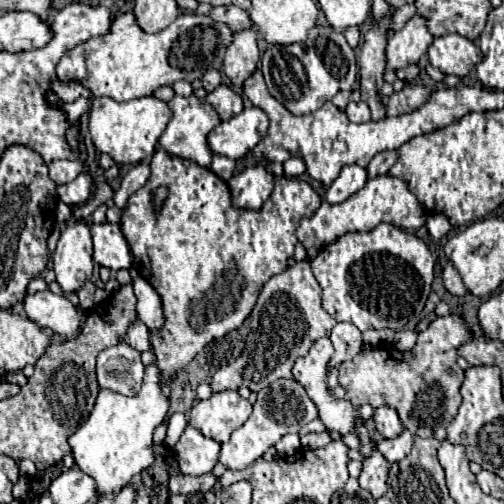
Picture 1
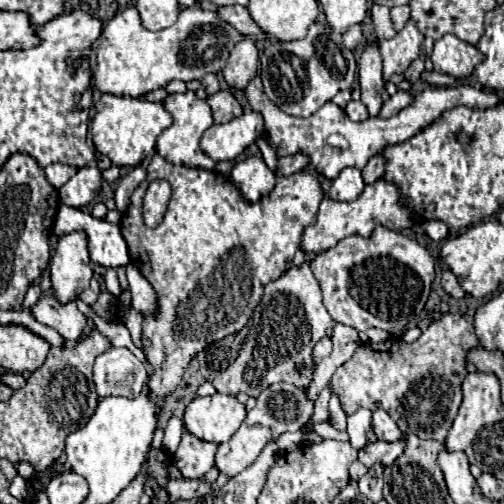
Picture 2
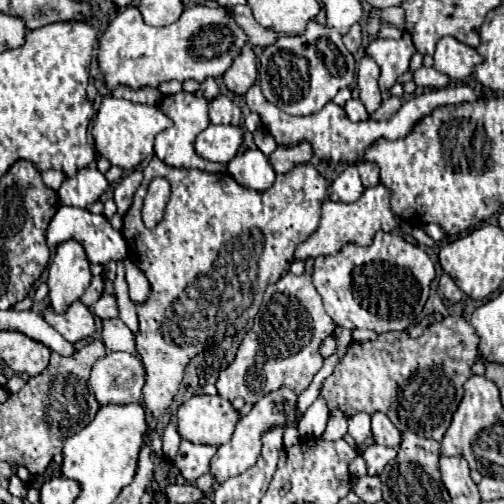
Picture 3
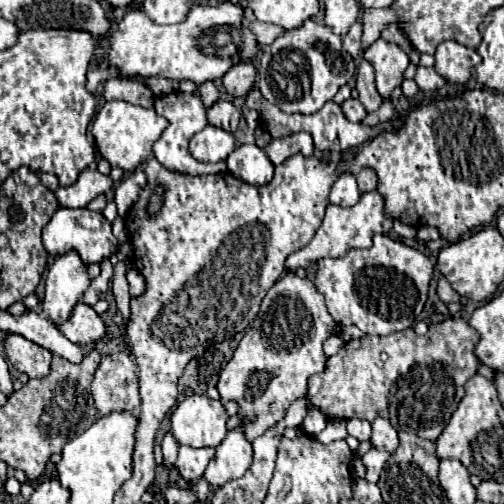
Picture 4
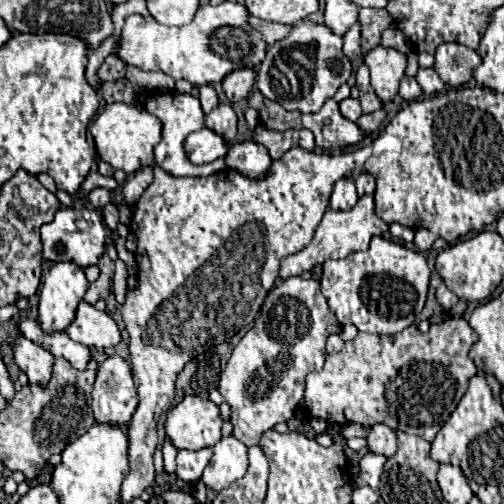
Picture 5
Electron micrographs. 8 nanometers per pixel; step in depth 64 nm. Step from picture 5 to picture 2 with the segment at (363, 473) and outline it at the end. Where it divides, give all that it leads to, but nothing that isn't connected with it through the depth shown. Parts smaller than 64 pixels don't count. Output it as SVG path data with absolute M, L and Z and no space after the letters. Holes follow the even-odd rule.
M400 440L396 444L374 442L374 444L364 446L358 452L358 460L362 460L366 464L366 468L372 468L374 464L388 466L388 464L392 464L400 456L400 452L404 452L404 440Z

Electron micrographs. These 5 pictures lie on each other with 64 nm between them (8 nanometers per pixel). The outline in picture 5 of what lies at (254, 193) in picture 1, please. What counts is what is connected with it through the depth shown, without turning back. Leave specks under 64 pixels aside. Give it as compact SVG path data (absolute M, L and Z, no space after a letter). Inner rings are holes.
M252 140L234 144L226 154L226 166L232 170L238 170L246 176L260 178L264 172L268 172L272 164L272 158L268 150L262 144L256 144Z

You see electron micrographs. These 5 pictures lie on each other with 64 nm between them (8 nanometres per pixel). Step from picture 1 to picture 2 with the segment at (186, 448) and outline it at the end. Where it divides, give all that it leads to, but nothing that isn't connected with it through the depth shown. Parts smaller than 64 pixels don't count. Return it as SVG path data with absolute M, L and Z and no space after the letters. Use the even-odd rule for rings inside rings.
M184 432L182 442L174 454L174 460L184 478L196 480L214 468L214 454L216 444L196 440L196 436Z

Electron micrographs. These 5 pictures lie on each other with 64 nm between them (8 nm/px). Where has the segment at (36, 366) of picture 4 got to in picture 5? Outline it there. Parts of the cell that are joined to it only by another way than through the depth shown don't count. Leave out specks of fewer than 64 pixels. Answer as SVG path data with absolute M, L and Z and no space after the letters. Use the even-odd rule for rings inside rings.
M20 336L14 344L14 358L20 370L28 376L30 384L40 384L40 386L48 384L54 366L54 356L48 350Z

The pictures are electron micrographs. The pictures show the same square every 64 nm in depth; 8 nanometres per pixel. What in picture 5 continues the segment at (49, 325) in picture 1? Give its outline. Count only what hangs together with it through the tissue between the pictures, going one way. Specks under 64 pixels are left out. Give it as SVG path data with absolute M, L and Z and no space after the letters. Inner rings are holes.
M82 302L76 312L76 320L66 328L66 334L84 346L92 348L112 348L122 336L118 324L106 312L96 310L92 304Z

